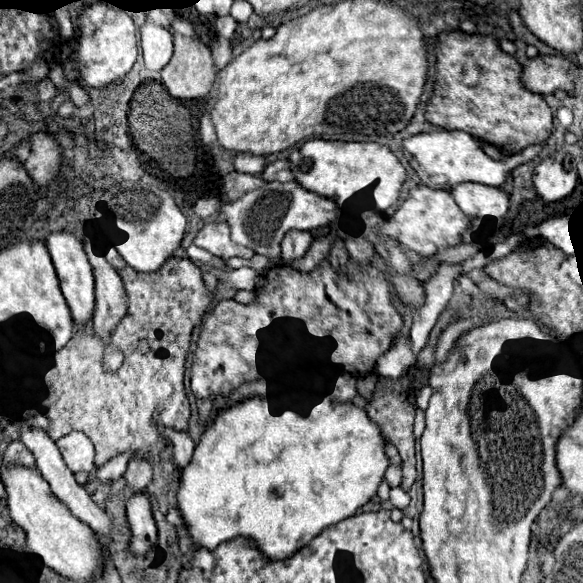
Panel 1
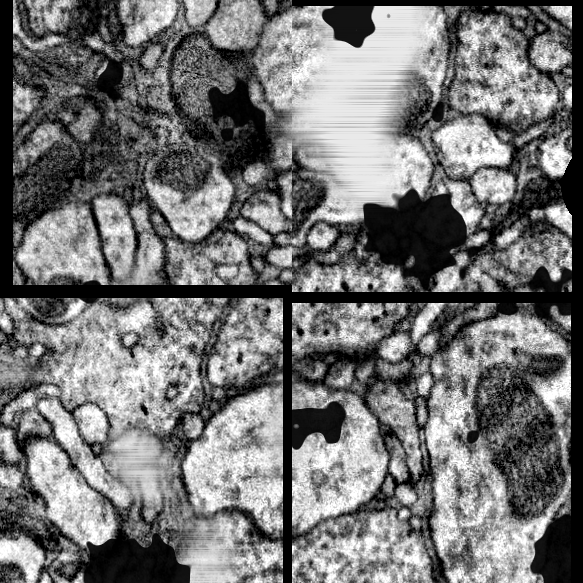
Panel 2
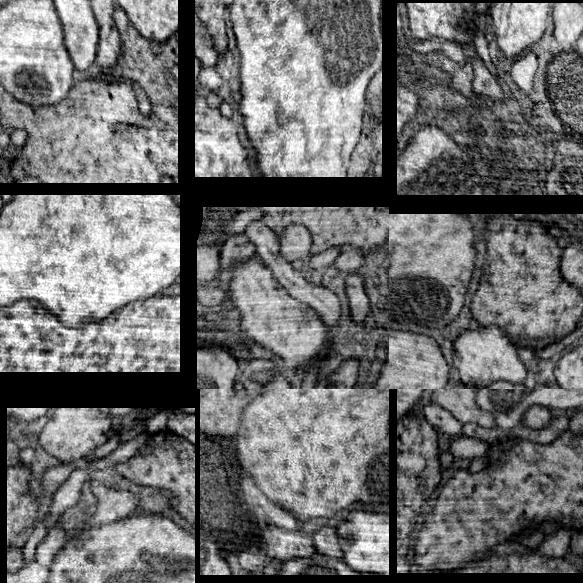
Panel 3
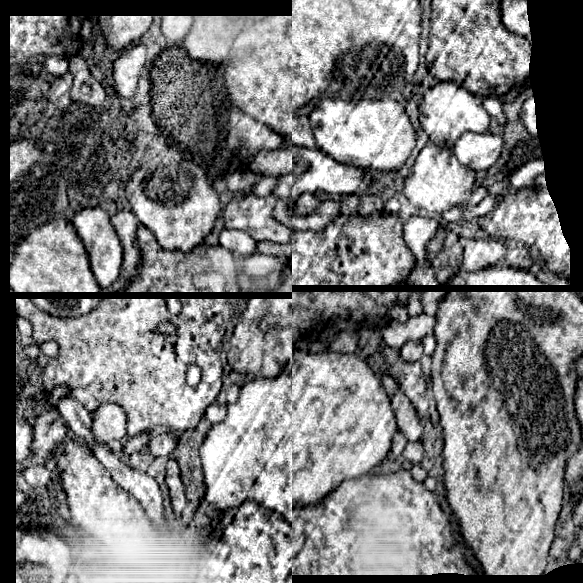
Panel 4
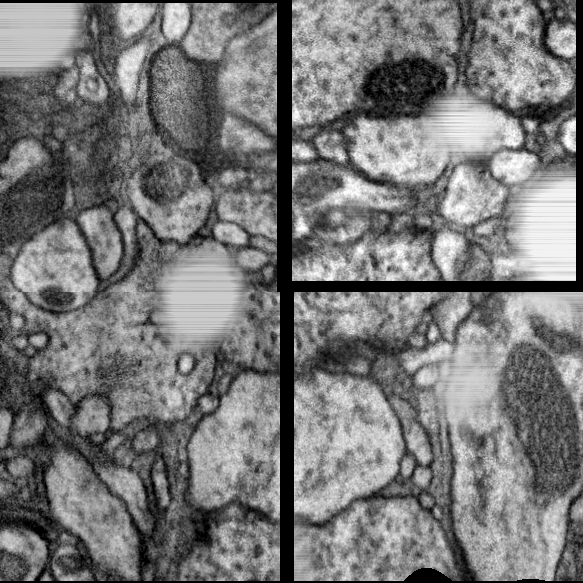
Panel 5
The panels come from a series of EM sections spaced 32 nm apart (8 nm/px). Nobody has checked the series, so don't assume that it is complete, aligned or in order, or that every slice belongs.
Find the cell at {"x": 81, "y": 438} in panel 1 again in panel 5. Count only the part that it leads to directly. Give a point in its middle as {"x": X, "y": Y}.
{"x": 91, "y": 416}

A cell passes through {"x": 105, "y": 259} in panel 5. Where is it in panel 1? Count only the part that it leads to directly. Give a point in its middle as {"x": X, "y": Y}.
{"x": 76, "y": 276}

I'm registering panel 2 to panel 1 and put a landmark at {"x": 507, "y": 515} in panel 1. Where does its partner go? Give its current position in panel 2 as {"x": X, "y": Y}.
{"x": 525, "y": 512}

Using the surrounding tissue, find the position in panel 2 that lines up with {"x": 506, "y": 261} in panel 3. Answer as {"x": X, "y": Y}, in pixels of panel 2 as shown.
{"x": 474, "y": 50}

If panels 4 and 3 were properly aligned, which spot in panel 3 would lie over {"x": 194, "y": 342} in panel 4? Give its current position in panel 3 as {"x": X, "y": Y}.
{"x": 167, "y": 147}

